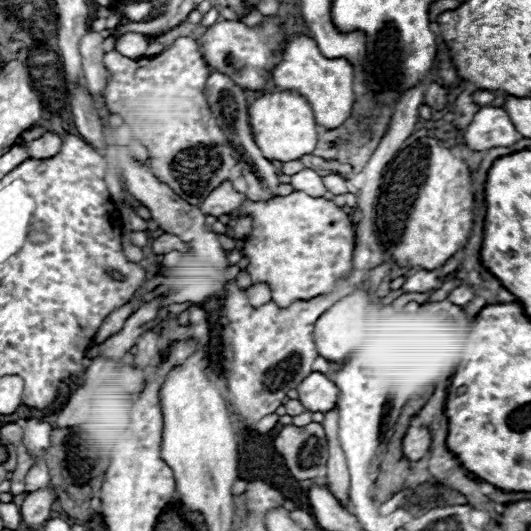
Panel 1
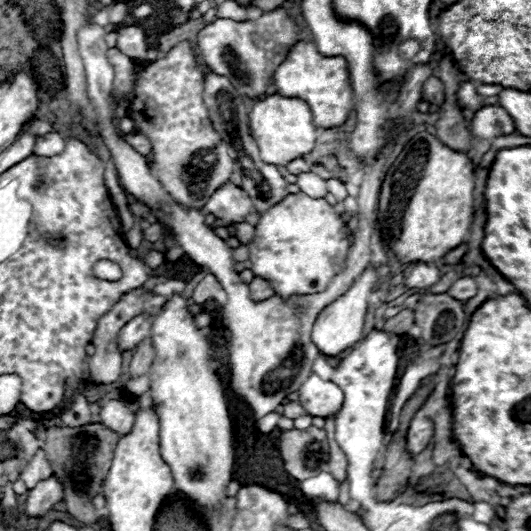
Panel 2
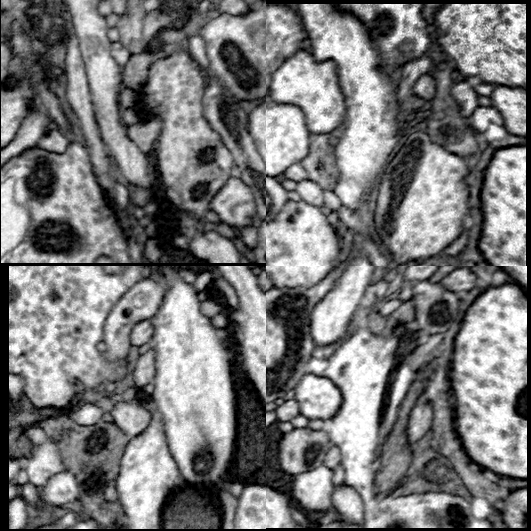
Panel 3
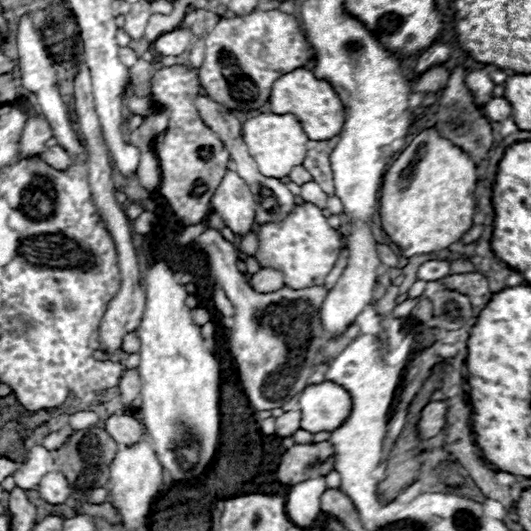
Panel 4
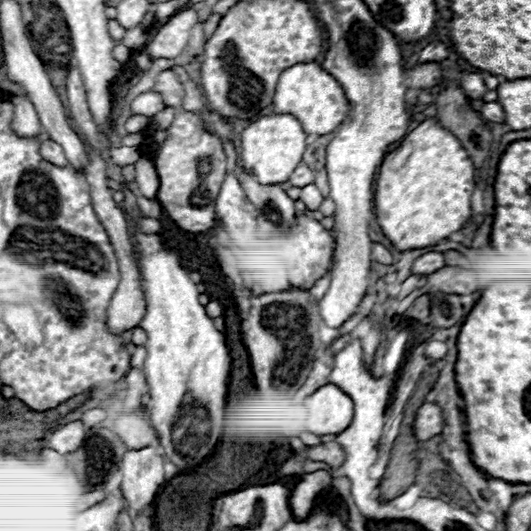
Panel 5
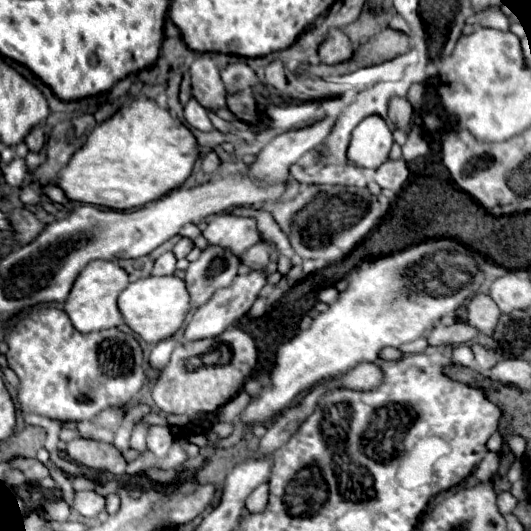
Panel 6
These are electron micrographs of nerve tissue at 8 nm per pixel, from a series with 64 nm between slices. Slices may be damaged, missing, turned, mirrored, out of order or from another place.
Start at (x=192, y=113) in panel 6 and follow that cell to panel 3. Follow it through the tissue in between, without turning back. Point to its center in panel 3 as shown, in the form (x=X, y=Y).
(x=422, y=269)

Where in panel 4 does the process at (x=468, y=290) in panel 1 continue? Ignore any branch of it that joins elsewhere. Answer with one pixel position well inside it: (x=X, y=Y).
(x=472, y=284)

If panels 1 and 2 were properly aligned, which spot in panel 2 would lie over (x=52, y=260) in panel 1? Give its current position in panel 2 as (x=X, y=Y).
(x=52, y=260)

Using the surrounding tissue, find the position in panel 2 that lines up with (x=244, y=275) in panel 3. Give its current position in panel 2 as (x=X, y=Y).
(x=236, y=277)

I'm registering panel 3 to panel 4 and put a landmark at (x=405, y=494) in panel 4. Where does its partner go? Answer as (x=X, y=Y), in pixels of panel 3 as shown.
(x=402, y=487)

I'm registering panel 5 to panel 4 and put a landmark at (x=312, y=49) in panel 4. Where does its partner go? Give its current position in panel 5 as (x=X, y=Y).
(x=320, y=36)

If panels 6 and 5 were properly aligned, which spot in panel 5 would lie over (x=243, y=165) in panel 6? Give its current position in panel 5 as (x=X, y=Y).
(x=369, y=285)

